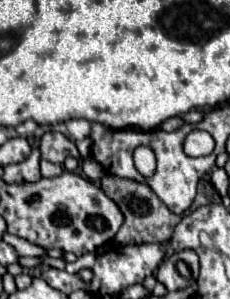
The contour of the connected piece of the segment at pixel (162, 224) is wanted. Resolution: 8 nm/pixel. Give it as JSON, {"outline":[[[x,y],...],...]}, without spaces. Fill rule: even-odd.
{"outline":[[[106,174],[102,180],[102,190],[106,192],[106,196],[110,196],[110,200],[114,200],[118,204],[118,208],[122,208],[122,216],[124,216],[124,224],[122,228],[116,232],[114,240],[122,246],[126,244],[142,244],[142,242],[168,242],[176,224],[182,220],[182,216],[172,214],[162,200],[158,200],[158,196],[150,190],[150,186],[134,182],[134,180],[126,180],[126,178],[118,178],[118,176],[110,176]]]}

